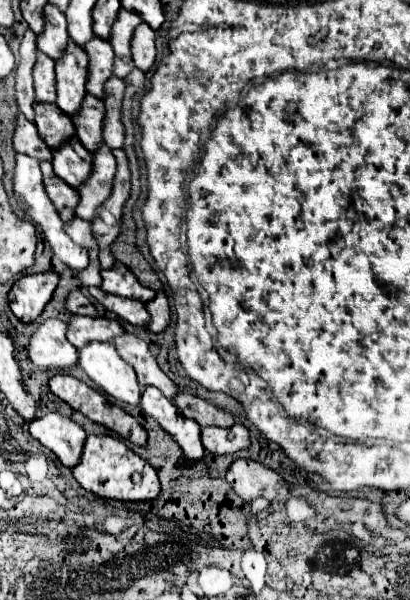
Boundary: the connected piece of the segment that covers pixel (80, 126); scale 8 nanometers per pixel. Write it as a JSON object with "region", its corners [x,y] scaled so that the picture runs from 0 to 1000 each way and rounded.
{"region":[[[210,158],[210,168],[200,175],[200,188],[190,188],[190,202],[180,202],[185,228],[210,242],[220,255],[234,255],[249,242],[249,212],[254,212],[259,178],[249,165],[234,165],[229,158]]]}

